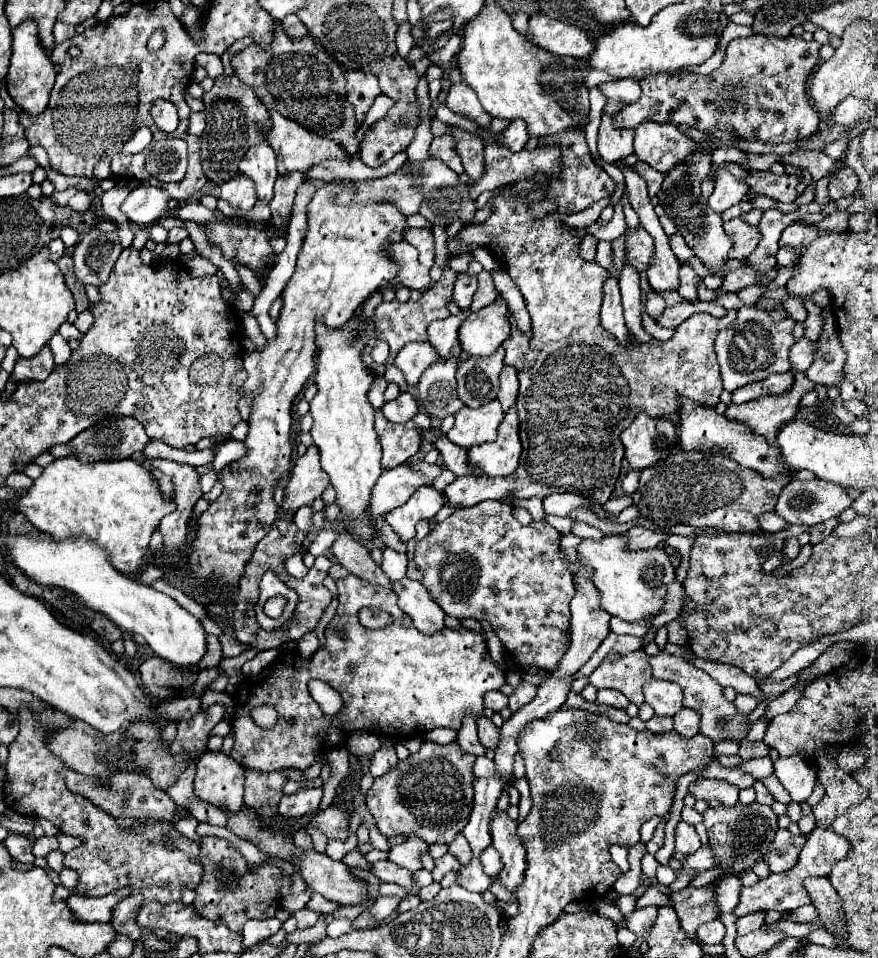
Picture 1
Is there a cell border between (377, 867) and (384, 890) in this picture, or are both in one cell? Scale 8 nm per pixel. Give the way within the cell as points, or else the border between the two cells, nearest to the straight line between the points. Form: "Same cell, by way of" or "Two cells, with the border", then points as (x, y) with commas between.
Two cells, with the border (382, 882), (389, 882), (403, 886), (406, 890), (408, 890), (409, 893)

